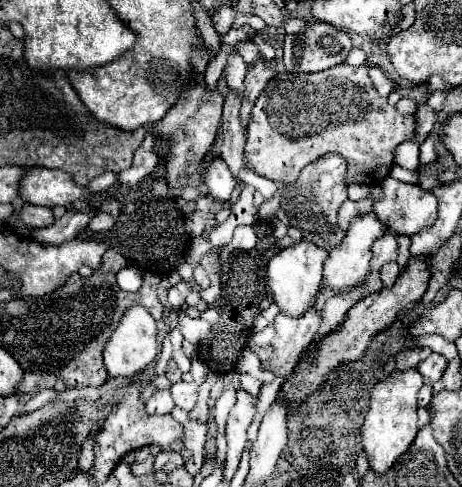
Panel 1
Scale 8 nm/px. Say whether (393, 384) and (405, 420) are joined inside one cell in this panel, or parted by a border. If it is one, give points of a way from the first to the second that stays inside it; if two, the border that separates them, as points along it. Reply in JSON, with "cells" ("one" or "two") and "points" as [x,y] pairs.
{"cells":"one","points":[[402,402]]}

